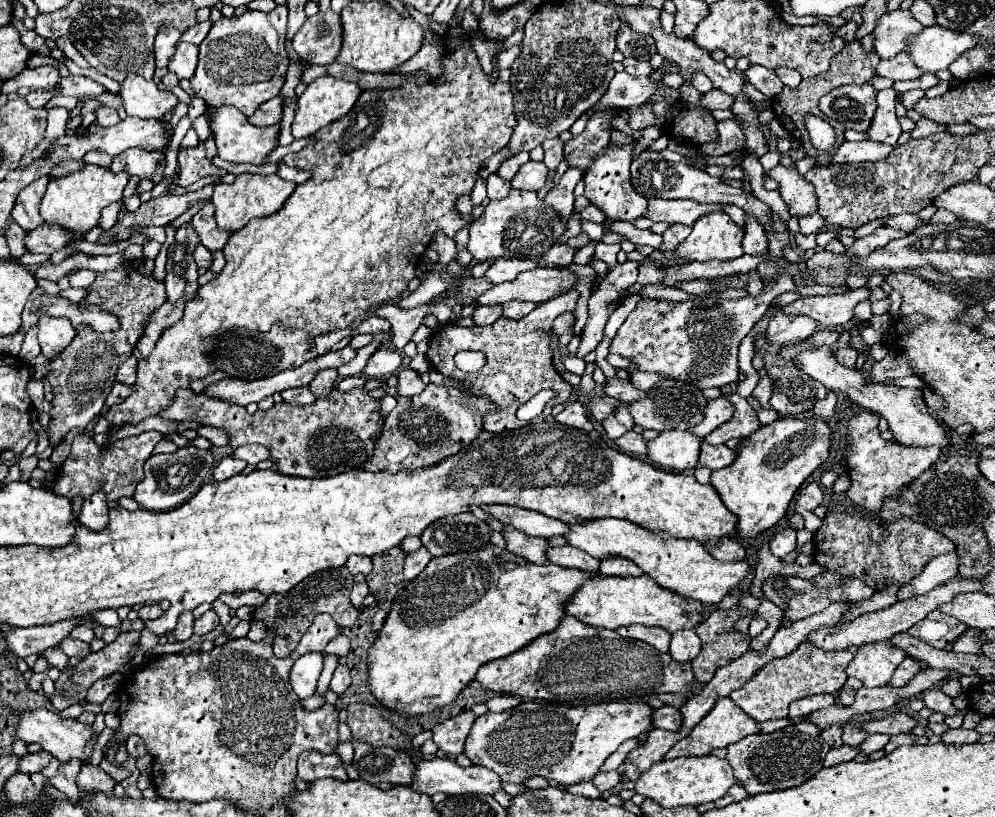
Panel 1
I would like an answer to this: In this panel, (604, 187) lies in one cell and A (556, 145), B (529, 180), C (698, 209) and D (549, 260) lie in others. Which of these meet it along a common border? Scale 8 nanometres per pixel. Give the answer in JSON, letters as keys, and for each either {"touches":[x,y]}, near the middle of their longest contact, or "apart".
{"A":"apart","B":"apart","C":{"touches":[647,207]},"D":"apart"}

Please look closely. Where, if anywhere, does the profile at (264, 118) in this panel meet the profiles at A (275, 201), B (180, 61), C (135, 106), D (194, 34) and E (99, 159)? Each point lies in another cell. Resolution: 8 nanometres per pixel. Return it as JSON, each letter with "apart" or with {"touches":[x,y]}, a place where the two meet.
{"A":"apart","B":"apart","C":"apart","D":"apart","E":"apart"}

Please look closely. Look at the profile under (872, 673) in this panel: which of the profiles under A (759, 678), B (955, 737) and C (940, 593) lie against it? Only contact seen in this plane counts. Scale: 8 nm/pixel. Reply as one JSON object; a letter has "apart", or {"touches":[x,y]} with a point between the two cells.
{"A":{"touches":[848,664]},"B":"apart","C":{"touches":[873,642]}}

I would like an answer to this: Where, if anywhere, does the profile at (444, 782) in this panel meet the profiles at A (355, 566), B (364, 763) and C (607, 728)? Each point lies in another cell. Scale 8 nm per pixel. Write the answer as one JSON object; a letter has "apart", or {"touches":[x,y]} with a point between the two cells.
{"A":"apart","B":{"touches":[414,775]},"C":{"touches":[490,770]}}

